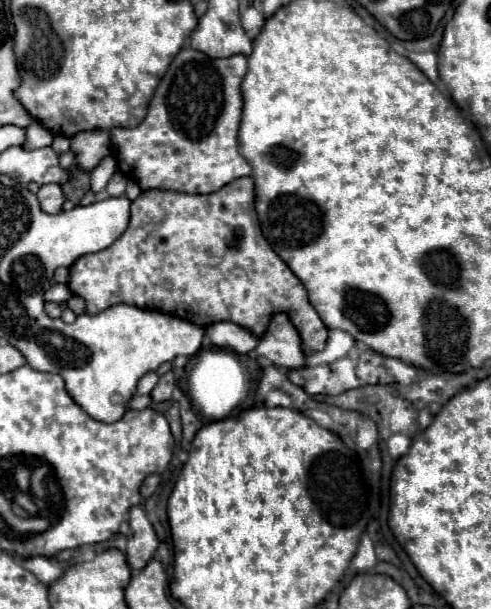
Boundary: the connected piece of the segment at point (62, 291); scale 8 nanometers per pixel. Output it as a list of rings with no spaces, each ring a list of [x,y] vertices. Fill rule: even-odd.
[[[55,283],[47,293],[45,293],[45,301],[55,301],[55,303],[63,303],[67,299],[71,299],[71,291],[67,285],[61,285],[61,283]]]

